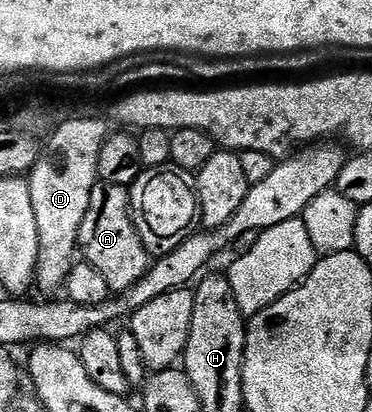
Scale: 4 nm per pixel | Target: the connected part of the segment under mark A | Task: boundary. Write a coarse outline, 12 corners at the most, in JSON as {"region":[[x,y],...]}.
{"region":[[96,181],[79,233],[82,257],[128,290],[152,251],[126,186]]}

